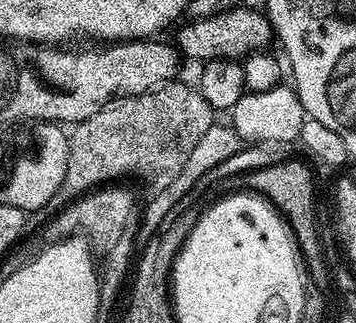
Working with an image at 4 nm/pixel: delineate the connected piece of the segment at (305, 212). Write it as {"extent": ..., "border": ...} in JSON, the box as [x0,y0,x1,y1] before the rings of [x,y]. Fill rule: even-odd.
{"extent":[214,162,321,269],"border":[[[274,162],[271,166],[262,166],[259,170],[250,170],[247,174],[234,174],[214,186],[215,199],[224,198],[227,194],[242,191],[253,192],[266,199],[294,231],[296,245],[304,262],[313,262],[315,269],[321,269],[318,262],[318,249],[315,246],[314,231],[311,230],[310,192],[316,187],[316,180],[302,162]]]}

